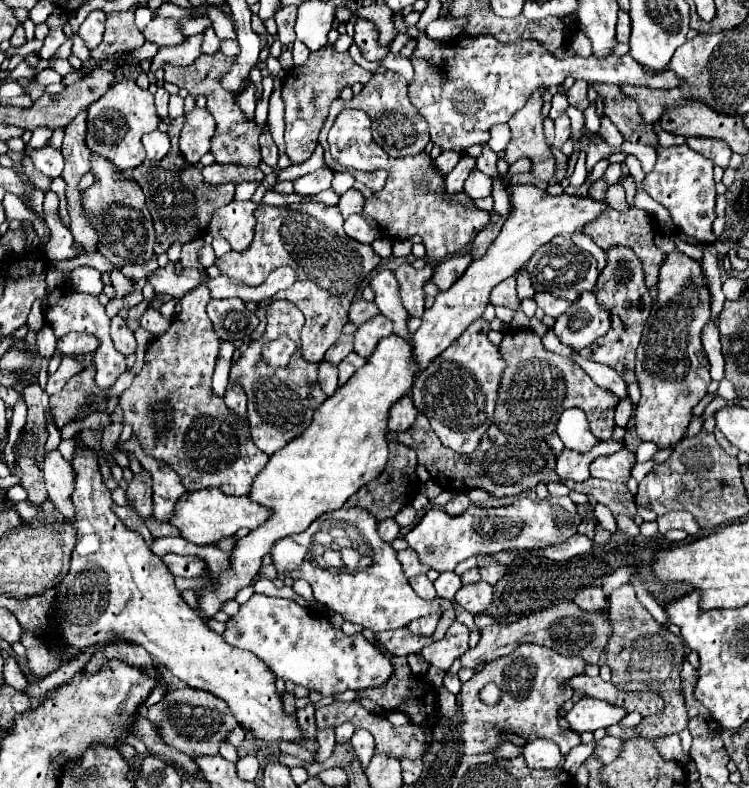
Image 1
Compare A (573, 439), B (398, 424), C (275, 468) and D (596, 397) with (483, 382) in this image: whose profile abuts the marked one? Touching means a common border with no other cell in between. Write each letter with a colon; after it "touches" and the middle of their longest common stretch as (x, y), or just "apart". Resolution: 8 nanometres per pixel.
A: apart
B: touches (413, 403)
C: touches (412, 383)
D: touches (500, 382)

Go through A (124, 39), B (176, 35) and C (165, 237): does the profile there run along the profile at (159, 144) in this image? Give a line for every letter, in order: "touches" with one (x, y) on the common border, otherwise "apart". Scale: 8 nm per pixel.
A: apart
B: apart
C: touches (167, 152)

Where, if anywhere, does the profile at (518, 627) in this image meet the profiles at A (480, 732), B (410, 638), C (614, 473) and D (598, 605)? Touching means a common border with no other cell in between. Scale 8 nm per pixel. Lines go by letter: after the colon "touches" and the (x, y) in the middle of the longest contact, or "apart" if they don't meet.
A: touches (539, 645)
B: apart
C: apart
D: touches (587, 611)

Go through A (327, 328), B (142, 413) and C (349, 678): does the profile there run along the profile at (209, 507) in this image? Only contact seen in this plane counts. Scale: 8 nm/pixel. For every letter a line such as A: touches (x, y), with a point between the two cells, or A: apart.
A: apart
B: touches (219, 491)
C: apart

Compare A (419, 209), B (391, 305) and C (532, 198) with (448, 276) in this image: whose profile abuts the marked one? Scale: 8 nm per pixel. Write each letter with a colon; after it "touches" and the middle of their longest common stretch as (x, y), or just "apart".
A: touches (450, 255)
B: apart
C: touches (459, 278)

